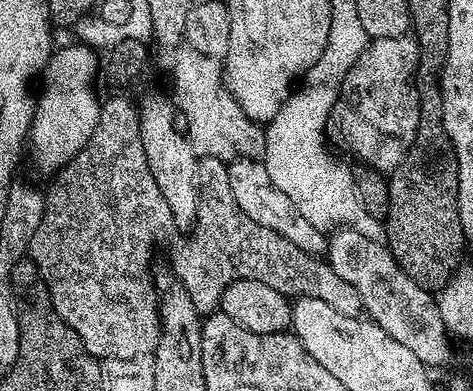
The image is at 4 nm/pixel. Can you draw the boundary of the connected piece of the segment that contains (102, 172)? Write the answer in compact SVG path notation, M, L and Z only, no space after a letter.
M116 92L113 94L116 94L113 98L107 99L105 97L103 99L100 108L100 123L96 131L90 136L90 140L51 179L51 182L53 181L52 187L46 190L42 220L38 223L38 229L34 232L34 240L30 240L27 253L27 257L36 265L42 280L48 286L48 291L58 316L62 316L62 320L70 329L78 332L86 352L90 352L93 358L97 360L105 358L142 358L151 355L155 351L157 344L160 343L162 323L158 309L158 291L149 279L148 282L144 279L144 266L151 264L152 245L155 244L156 238L163 236L164 229L167 228L168 222L170 223L172 218L172 212L148 167L146 152L144 151L142 136L140 135L140 112L137 103L135 101L131 102L124 95L127 93Z

